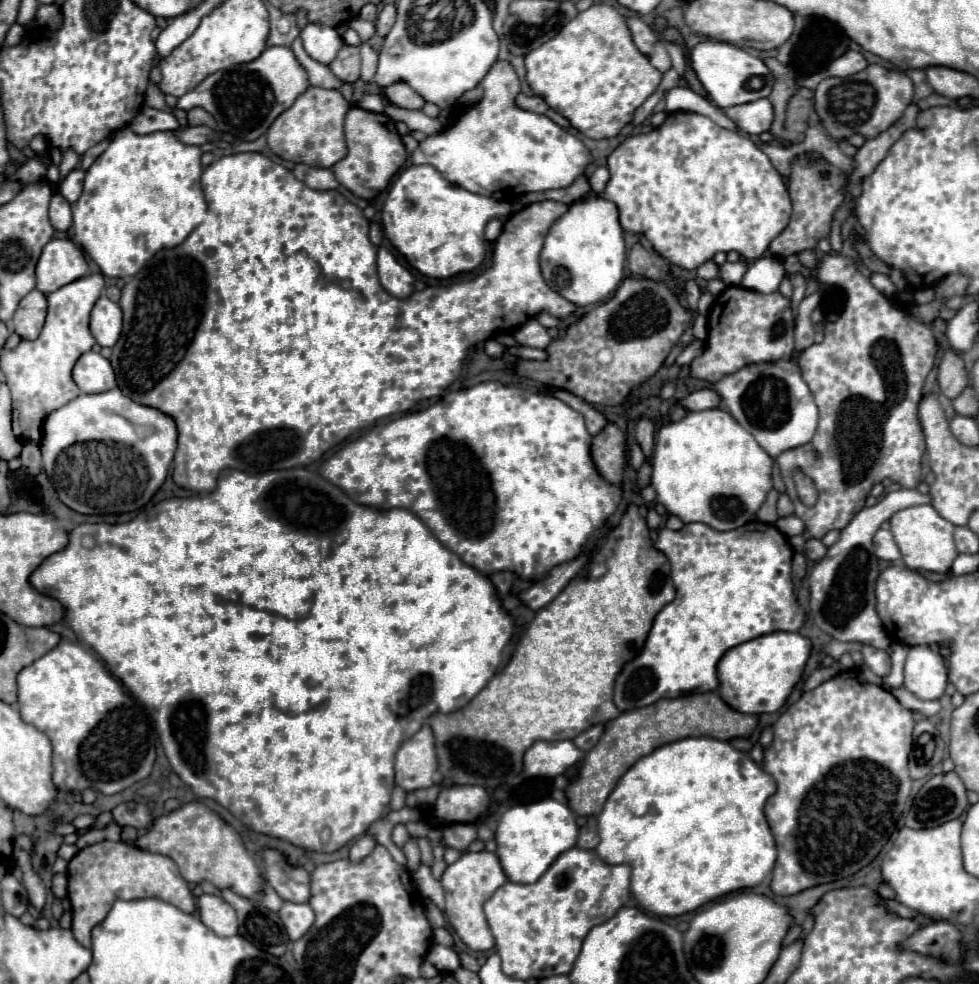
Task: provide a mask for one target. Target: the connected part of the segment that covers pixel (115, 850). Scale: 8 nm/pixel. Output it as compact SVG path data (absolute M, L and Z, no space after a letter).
M102 840L80 850L68 862L68 900L72 904L72 934L74 938L90 948L90 932L100 924L114 900L136 900L136 898L162 898L182 912L194 912L194 898L180 878L176 864L162 854L140 850L126 842Z

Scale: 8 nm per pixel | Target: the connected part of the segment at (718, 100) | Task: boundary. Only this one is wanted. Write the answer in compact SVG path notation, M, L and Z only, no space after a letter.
M700 42L690 50L690 66L694 68L698 80L706 88L708 96L718 108L728 108L736 104L754 102L758 98L766 98L770 94L770 88L774 84L774 78L770 76L768 66L744 52L742 48L736 48L728 42Z

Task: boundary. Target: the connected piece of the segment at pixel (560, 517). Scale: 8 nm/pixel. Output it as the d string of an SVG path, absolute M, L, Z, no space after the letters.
M482 382L482 384L476 384L466 390L448 392L434 406L430 406L426 410L404 414L388 424L374 426L370 432L356 438L354 442L348 442L330 460L326 460L320 466L320 474L326 480L330 480L332 484L340 486L356 504L364 504L364 506L372 506L372 508L380 508L380 510L392 510L392 508L410 510L434 532L434 536L444 546L448 546L468 566L476 568L484 576L490 576L494 572L514 572L524 580L542 580L548 576L548 572L554 566L578 558L584 552L584 546L590 540L590 536L606 524L606 520L614 514L614 510L618 508L618 504L622 500L622 486L610 484L608 480L604 480L598 474L594 460L590 456L590 444L592 444L592 436L586 430L584 416L580 412L572 410L562 400L558 400L554 396L546 396L546 394L528 392L528 390L522 390L516 386L504 386L502 382Z

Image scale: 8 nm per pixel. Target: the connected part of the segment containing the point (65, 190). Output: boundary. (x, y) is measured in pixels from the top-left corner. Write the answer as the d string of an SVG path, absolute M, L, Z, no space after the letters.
M72 170L62 182L60 182L60 194L68 202L76 202L82 194L82 182L84 182L84 170Z

